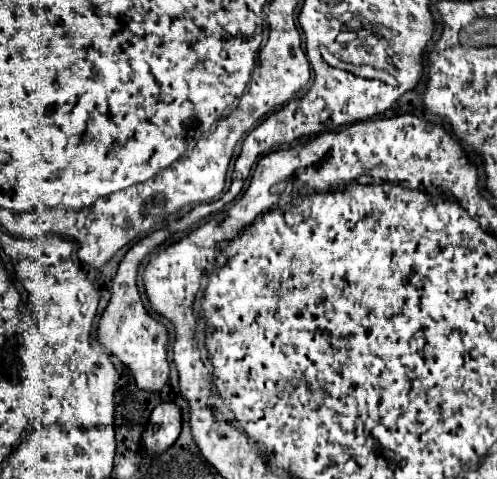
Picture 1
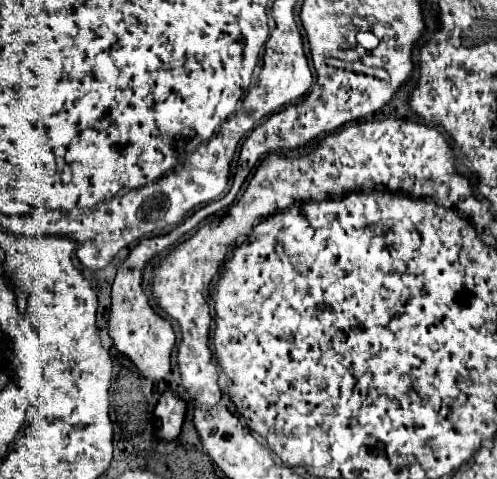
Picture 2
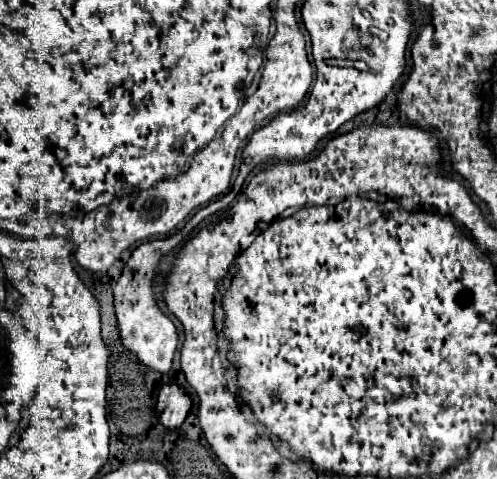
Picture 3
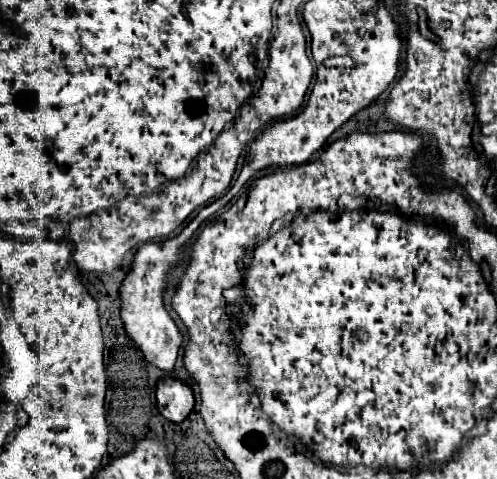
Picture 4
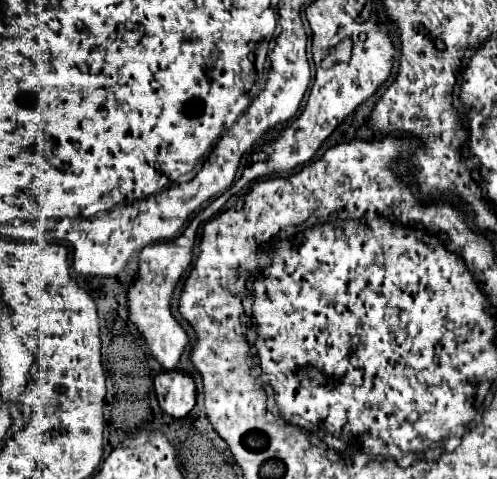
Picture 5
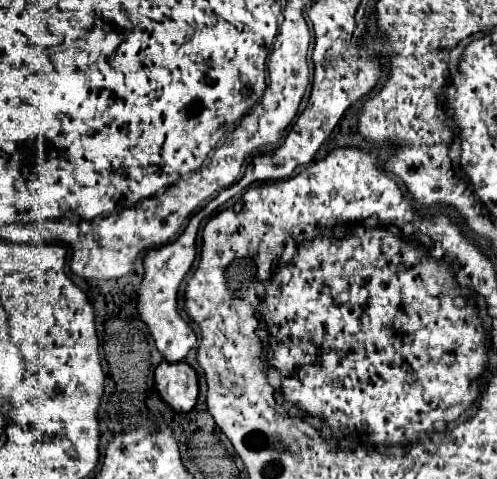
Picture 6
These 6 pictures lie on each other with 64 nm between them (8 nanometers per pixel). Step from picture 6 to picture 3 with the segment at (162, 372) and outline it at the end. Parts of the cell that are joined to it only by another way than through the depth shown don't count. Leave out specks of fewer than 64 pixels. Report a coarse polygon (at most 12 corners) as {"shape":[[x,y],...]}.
{"shape":[[180,386],[160,388],[156,414],[162,426],[178,430],[192,400]]}

